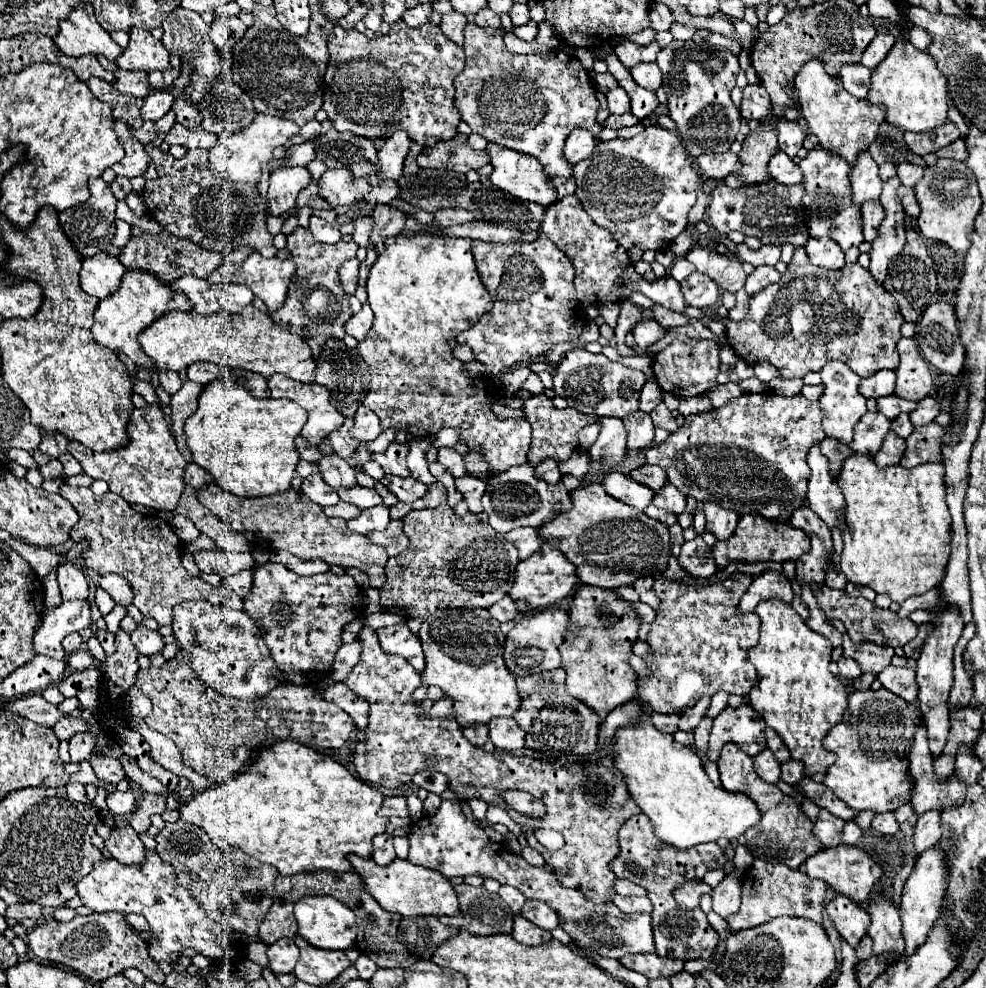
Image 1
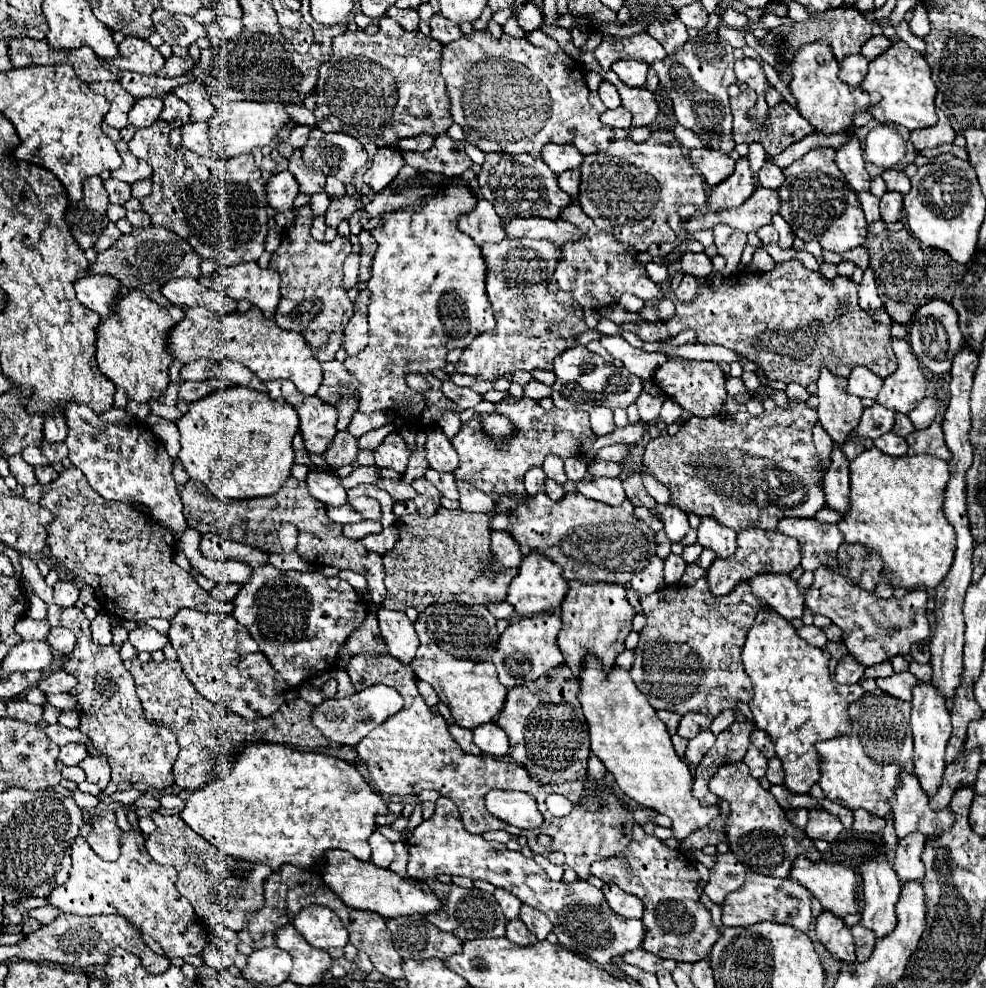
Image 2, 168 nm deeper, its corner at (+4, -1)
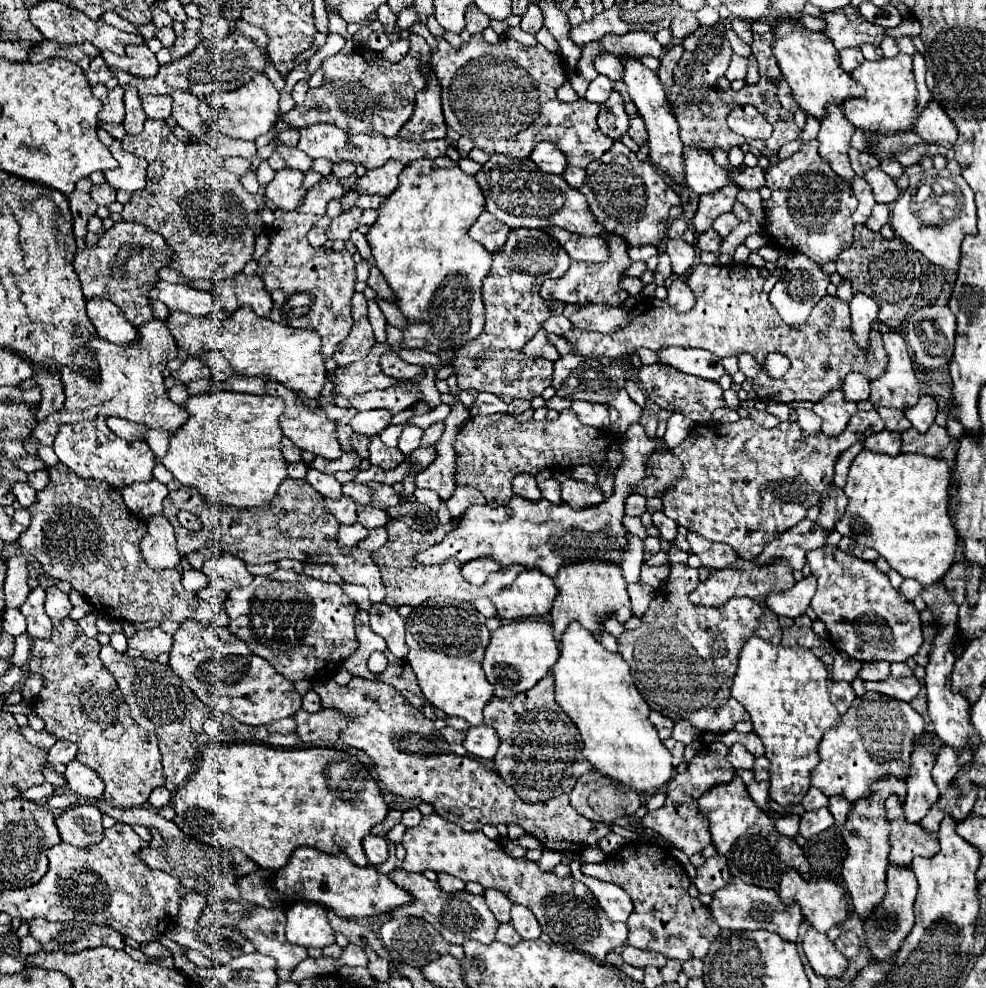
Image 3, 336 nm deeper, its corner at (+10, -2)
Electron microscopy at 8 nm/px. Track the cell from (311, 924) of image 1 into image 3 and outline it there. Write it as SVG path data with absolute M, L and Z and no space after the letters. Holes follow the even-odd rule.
M294 903L288 909L286 939L302 947L326 947L334 943L334 929L328 923L326 909L314 903Z

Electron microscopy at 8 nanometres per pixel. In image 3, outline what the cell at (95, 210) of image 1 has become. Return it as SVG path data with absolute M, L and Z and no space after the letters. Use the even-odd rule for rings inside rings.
M80 179L74 187L74 191L68 195L68 203L70 203L70 211L74 217L74 237L76 239L84 239L86 237L86 223L88 217L96 213L96 203L90 197L90 187L92 181L90 179Z

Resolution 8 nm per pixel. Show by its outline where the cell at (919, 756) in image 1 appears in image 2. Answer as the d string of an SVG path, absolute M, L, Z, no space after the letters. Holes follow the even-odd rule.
M906 774L900 780L894 802L892 818L898 838L904 838L910 832L922 832L928 838L936 838L942 830L948 830L954 822L954 812L950 806L942 810L932 810L928 806L928 794L922 790L916 774Z

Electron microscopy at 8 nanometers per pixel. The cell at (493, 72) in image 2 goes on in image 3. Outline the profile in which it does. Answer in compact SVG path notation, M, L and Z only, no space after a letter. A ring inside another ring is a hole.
M472 35L472 39L456 51L444 39L438 39L438 51L432 57L432 67L442 85L442 109L446 125L460 135L470 137L476 147L488 153L502 153L506 157L526 159L538 143L550 141L566 155L570 165L586 167L588 163L600 159L614 143L598 127L600 105L584 99L564 103L556 97L556 85L564 85L568 79L564 61L540 43L536 43L534 47L526 47L510 37L502 37L498 39L498 43L488 43L482 35Z

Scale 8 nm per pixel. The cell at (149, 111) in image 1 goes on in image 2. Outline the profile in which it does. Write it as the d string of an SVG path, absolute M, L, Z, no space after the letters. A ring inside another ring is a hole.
M140 98L136 100L136 104L132 106L132 110L128 112L128 120L132 126L136 128L144 128L144 126L152 126L160 112L162 112L162 100L160 98Z

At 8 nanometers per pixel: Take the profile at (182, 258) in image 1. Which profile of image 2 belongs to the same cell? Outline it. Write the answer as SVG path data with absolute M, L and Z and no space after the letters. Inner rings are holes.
M134 228L132 234L122 234L112 248L100 252L96 262L90 266L94 274L110 274L126 288L138 288L148 294L154 302L166 302L160 288L174 278L198 278L200 276L200 254L196 254L184 238L166 228Z

